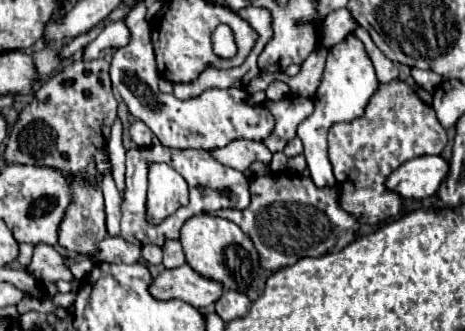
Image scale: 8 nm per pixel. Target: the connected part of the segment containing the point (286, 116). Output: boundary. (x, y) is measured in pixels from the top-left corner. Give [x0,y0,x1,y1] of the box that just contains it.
[263,94,313,152]

